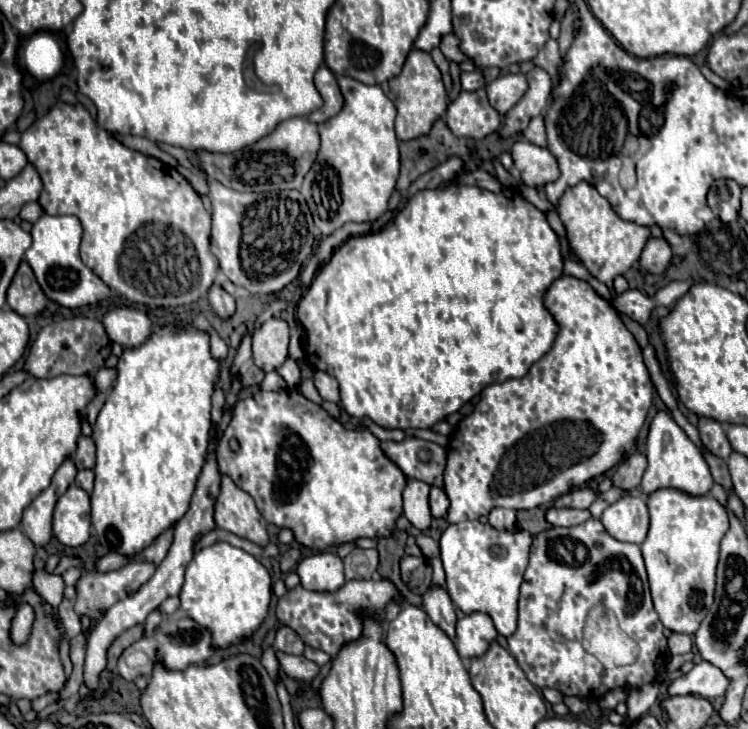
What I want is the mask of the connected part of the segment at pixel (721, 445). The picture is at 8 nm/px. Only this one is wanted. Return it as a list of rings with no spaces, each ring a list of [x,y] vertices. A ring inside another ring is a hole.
[[[700,419],[698,429],[700,429],[700,439],[702,439],[704,447],[712,455],[718,455],[720,459],[726,461],[732,447],[730,447],[730,443],[726,439],[726,433],[724,433],[722,425],[718,421],[714,421],[714,419]]]

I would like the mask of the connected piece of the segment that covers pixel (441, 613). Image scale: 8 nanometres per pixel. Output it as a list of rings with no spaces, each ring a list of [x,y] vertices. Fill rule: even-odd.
[[[430,589],[424,593],[424,611],[450,639],[456,639],[456,611],[444,589]]]

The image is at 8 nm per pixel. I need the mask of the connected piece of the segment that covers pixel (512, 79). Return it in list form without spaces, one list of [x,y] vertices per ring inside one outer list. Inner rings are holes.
[[[524,73],[500,75],[486,87],[488,101],[500,115],[508,113],[516,105],[516,101],[520,101],[526,89],[528,89],[528,81]]]

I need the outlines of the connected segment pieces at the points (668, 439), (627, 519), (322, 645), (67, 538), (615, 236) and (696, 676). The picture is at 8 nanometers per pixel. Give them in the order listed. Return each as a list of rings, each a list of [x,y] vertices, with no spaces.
[[[660,411],[650,423],[646,457],[648,457],[648,469],[646,469],[642,483],[640,483],[640,487],[646,495],[660,491],[660,489],[678,489],[688,495],[700,497],[700,495],[708,495],[714,485],[712,475],[708,471],[708,465],[702,459],[698,447],[686,437],[686,433],[664,411]]]
[[[622,497],[604,509],[600,521],[618,541],[642,543],[648,535],[648,505],[644,497]]]
[[[346,581],[344,587],[332,593],[308,591],[302,585],[290,589],[284,597],[278,599],[276,619],[280,625],[294,629],[300,639],[314,647],[322,649],[328,655],[336,655],[346,641],[354,641],[362,633],[362,623],[356,615],[356,609],[366,609],[370,613],[380,613],[396,597],[396,587],[390,581]]]
[[[70,485],[68,491],[58,499],[54,509],[54,537],[68,545],[80,547],[90,539],[90,495]]]
[[[582,181],[574,187],[570,187],[560,203],[558,203],[558,215],[568,231],[570,247],[576,251],[584,267],[602,283],[612,287],[612,279],[616,275],[626,273],[638,259],[640,253],[650,239],[650,229],[644,225],[636,225],[632,221],[624,221],[616,209],[612,209],[612,203],[598,193],[598,189]]]
[[[700,661],[698,665],[694,665],[690,673],[672,681],[668,693],[670,695],[694,693],[712,699],[712,697],[722,697],[726,689],[728,689],[728,677],[724,675],[724,671],[708,661]]]

